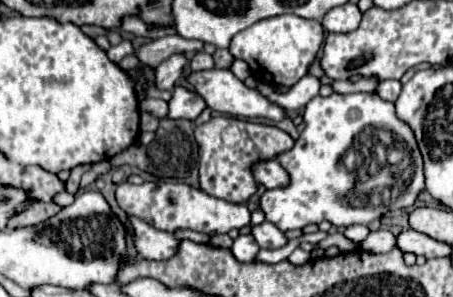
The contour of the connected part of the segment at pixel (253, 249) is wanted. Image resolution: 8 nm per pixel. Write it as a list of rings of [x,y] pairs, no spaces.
[[[237,236],[231,246],[231,252],[239,262],[251,262],[259,252],[259,244],[255,244],[253,236]]]

